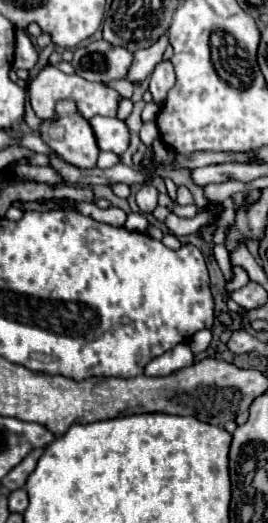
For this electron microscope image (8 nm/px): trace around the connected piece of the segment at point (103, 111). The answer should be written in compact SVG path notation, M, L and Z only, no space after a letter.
M46 65L30 83L28 87L28 95L30 95L30 103L32 103L32 109L36 111L36 115L40 119L54 119L56 113L54 113L54 103L60 101L60 99L74 99L78 103L78 109L80 113L86 117L86 119L92 119L94 115L104 115L104 117L116 117L116 109L118 109L118 101L120 101L120 95L102 85L102 83L90 83L86 79L82 79L80 75L66 75L62 73L58 67L52 67L52 65Z

